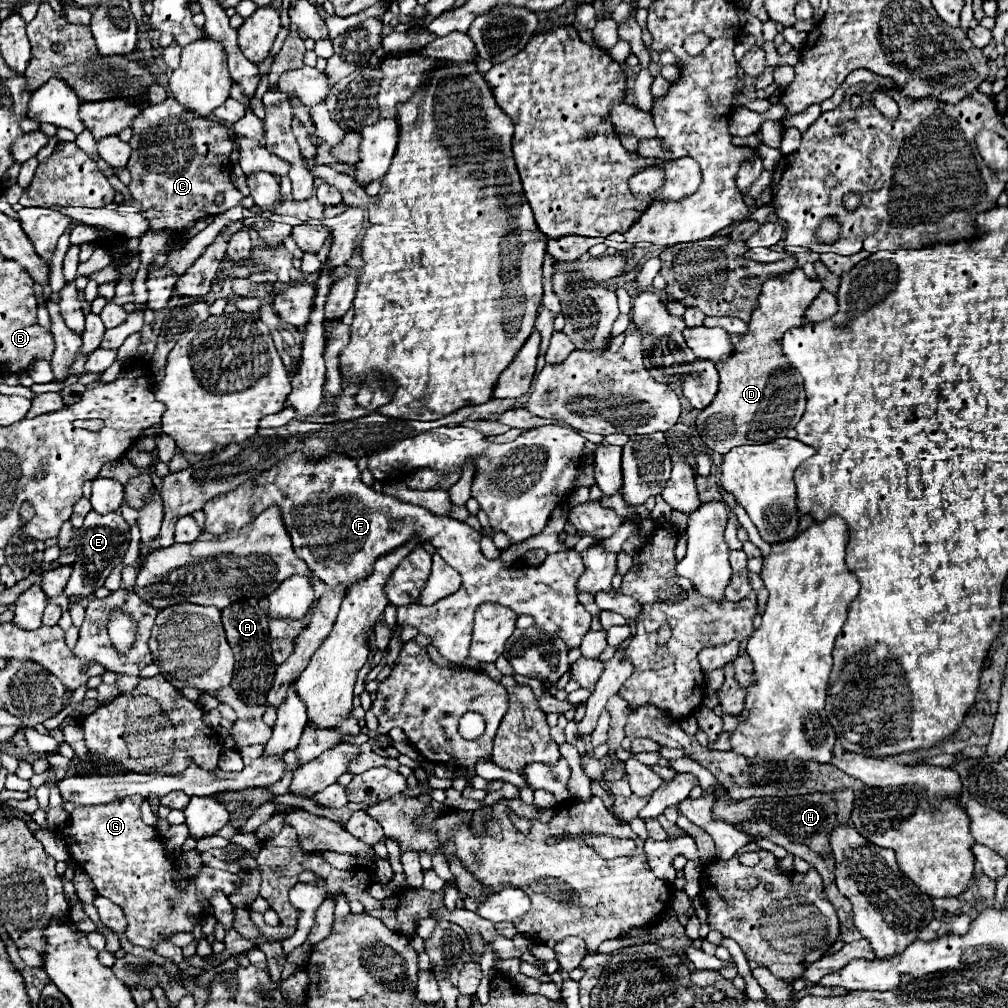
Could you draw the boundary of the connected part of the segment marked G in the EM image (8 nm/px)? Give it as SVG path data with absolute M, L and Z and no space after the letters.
M130 796L124 800L100 804L100 806L76 806L74 812L70 814L68 822L64 824L64 828L60 828L58 834L70 846L72 858L92 878L98 894L112 900L114 904L118 904L124 910L124 914L128 918L128 928L126 928L128 942L134 946L154 950L158 944L170 940L178 932L192 932L196 926L196 920L202 916L204 904L210 900L210 896L214 892L224 892L226 896L230 896L242 888L242 880L236 874L230 874L224 870L214 870L210 866L200 866L196 876L186 878L186 888L182 890L180 888L182 882L176 878L180 874L180 868L164 850L162 836L152 826L146 826L140 818L142 800L144 800L142 796Z

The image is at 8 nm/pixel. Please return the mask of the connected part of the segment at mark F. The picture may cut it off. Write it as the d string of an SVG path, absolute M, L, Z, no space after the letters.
M294 452L292 456L274 464L270 470L260 472L260 476L246 480L240 488L208 500L202 508L204 514L206 514L204 532L220 536L220 534L226 534L228 530L240 530L244 524L254 520L264 508L268 508L272 504L280 506L280 510L282 510L284 524L290 532L296 554L308 564L308 568L312 568L314 576L320 578L328 586L336 586L336 584L352 586L354 582L366 578L368 574L372 573L374 560L378 556L392 552L413 537L416 537L421 545L430 542L438 550L438 554L462 576L462 586L454 594L450 594L450 596L446 596L446 598L442 598L442 600L438 600L430 606L422 606L422 604L398 606L396 608L396 624L398 626L412 626L420 634L428 636L432 640L432 644L438 648L440 656L446 658L448 662L462 664L466 660L474 612L484 602L496 602L500 606L510 608L516 614L532 616L534 626L538 630L548 632L548 634L556 634L558 638L564 640L564 644L568 648L580 648L582 638L590 630L592 616L586 612L586 608L578 602L578 596L576 596L578 594L576 582L584 572L582 556L576 550L548 554L546 560L540 566L520 566L520 564L506 566L500 558L490 560L480 550L480 532L470 528L466 522L454 520L450 516L438 518L438 516L432 516L432 512L428 512L420 506L406 504L406 502L402 502L394 496L376 492L372 486L366 486L362 482L356 460L352 460L350 456L328 454L324 458L304 458L300 452Z

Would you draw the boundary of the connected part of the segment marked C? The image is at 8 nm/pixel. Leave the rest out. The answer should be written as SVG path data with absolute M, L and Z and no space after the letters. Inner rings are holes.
M166 98L160 104L148 104L144 112L132 122L132 156L128 160L128 170L132 174L132 182L128 186L130 194L142 204L142 214L150 224L152 232L170 232L186 236L194 224L204 216L216 216L228 210L231 206L237 206L242 202L244 196L234 188L230 180L230 150L232 150L232 138L228 136L228 128L216 120L206 120L200 116L192 116L192 112L184 112L176 100ZM216 146L222 148L222 156L218 156ZM222 192L225 201L215 204L215 196Z

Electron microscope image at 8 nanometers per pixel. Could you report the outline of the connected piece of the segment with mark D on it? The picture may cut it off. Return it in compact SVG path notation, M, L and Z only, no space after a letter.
M794 268L788 278L772 278L762 286L758 308L752 312L748 334L734 346L732 360L718 364L720 390L710 406L706 406L698 418L696 428L704 444L724 456L736 446L764 444L776 438L786 438L804 414L806 394L800 374L784 362L780 352L780 340L790 326L802 326L806 322L806 310L820 294L822 284L806 278L800 268Z

